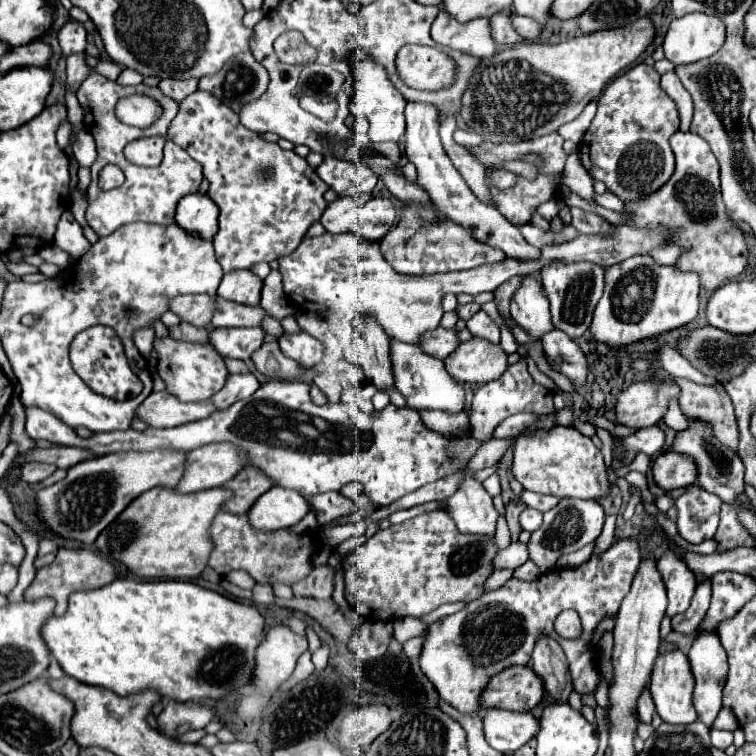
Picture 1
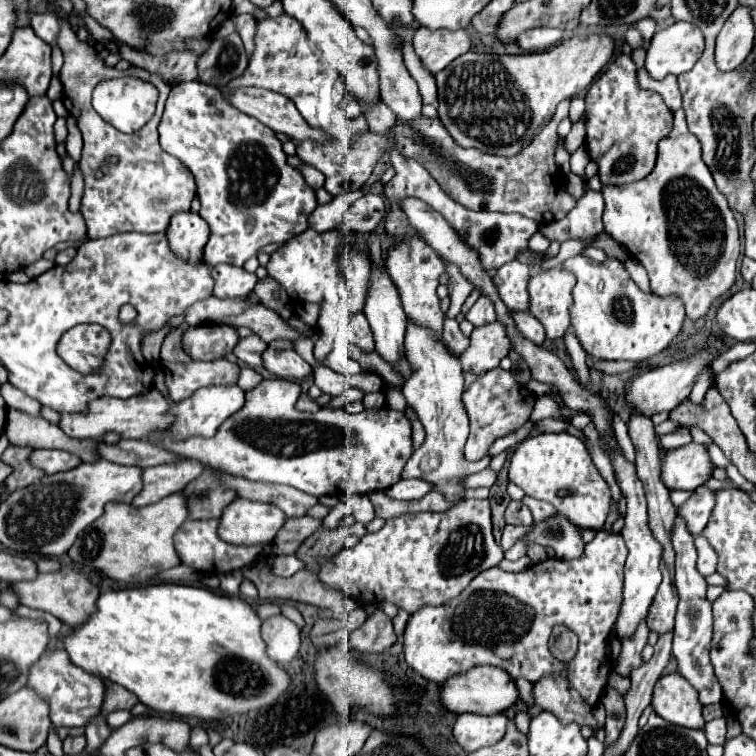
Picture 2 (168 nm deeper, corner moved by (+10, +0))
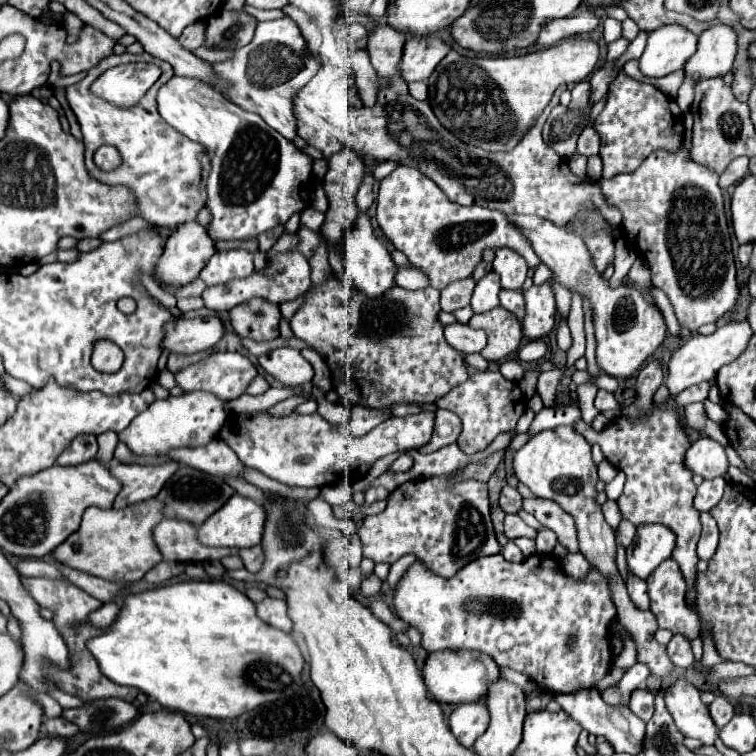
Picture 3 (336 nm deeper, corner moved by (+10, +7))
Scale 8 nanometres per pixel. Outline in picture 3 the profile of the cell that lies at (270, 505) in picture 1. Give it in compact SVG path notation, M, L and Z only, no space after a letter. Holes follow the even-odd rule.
M239 494L231 496L223 508L219 508L209 520L199 526L199 540L205 546L225 546L225 548L249 548L261 544L263 528L267 520L267 510L263 504L243 498Z

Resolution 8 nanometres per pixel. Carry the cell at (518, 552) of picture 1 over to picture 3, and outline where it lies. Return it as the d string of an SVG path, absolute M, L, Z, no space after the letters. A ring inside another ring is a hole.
M507 514L505 516L505 536L509 540L515 540L515 538L531 538L531 540L535 540L537 530L527 526L517 514Z

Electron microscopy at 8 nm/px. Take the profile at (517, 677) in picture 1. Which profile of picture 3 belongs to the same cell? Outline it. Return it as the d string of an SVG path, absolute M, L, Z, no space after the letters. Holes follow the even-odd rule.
M445 650L437 654L429 654L425 668L423 668L423 678L427 684L427 690L437 702L445 704L467 704L467 702L477 702L485 698L485 692L493 680L501 680L501 668L491 660L491 656L481 654L481 652L471 652L471 650Z

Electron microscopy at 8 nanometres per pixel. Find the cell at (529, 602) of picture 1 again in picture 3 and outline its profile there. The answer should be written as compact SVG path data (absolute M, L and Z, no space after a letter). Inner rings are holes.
M501 554L485 556L461 568L451 580L443 580L429 572L421 562L415 562L397 586L395 612L403 622L421 632L421 648L425 648L425 652L485 652L499 666L529 676L537 686L549 692L597 688L613 666L609 622L617 612L613 608L613 598L609 596L609 580L605 580L605 576L593 566L585 578L573 580L549 554L533 554L523 562L509 562ZM569 636L575 636L573 648L567 648Z

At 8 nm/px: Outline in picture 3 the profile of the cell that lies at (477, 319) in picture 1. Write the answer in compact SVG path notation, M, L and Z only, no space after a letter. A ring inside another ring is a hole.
M489 272L475 286L475 292L473 292L473 298L471 298L473 312L475 314L481 314L481 312L489 312L489 310L497 308L499 306L499 298L497 298L499 290L501 290L499 276L495 272Z

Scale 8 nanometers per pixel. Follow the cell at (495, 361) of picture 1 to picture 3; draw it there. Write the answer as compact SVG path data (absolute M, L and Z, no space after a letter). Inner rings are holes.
M497 306L485 314L473 314L469 320L471 328L481 328L487 332L487 346L481 350L481 356L489 362L497 362L519 350L523 332L521 322L511 316L505 308Z

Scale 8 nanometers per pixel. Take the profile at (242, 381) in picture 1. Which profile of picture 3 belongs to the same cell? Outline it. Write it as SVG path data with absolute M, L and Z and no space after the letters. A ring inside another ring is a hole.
M185 392L181 396L169 396L165 400L155 400L145 412L141 412L127 430L119 434L135 454L165 454L171 448L181 446L203 446L211 442L227 420L225 400L213 396L211 392Z

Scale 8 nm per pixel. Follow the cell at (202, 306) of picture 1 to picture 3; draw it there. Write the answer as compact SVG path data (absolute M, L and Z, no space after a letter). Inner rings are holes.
M283 252L283 254L277 254L273 260L267 262L267 268L265 272L257 274L253 272L251 276L243 278L243 280L231 280L227 286L211 286L203 292L203 302L207 308L211 310L225 310L229 312L233 306L237 304L245 304L253 298L263 298L271 304L283 304L287 300L293 300L301 294L305 294L309 288L311 288L311 280L309 280L309 274L311 274L311 266L309 262L305 260L305 256L301 254L291 254L291 252Z

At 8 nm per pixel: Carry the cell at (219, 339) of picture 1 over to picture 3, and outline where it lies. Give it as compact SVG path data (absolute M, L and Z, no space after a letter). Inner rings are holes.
M175 318L165 326L163 348L179 354L195 354L211 350L225 334L221 318Z

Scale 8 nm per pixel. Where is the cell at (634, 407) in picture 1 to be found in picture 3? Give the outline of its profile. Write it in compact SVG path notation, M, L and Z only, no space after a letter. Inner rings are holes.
M745 320L741 322L729 322L721 328L717 328L713 334L703 336L703 334L693 334L689 336L689 340L685 340L685 344L681 344L681 348L677 348L667 364L667 376L663 380L663 384L667 386L671 396L677 396L679 392L683 392L685 388L711 380L715 378L717 370L725 364L729 364L731 360L735 360L747 346L749 338L753 336L753 330L749 328L749 324Z

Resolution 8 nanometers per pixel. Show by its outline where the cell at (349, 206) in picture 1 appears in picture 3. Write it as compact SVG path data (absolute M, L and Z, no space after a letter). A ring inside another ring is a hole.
M305 208L303 214L301 214L301 224L307 226L309 230L319 230L323 220L325 220L325 214L315 210L315 208Z

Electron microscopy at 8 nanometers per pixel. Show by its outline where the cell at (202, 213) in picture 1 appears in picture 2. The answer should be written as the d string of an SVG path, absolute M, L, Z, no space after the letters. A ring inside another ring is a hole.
M185 211L177 213L171 219L167 229L167 239L171 241L171 251L179 259L185 259L193 265L203 263L203 247L209 237L209 227L201 219L201 215Z

